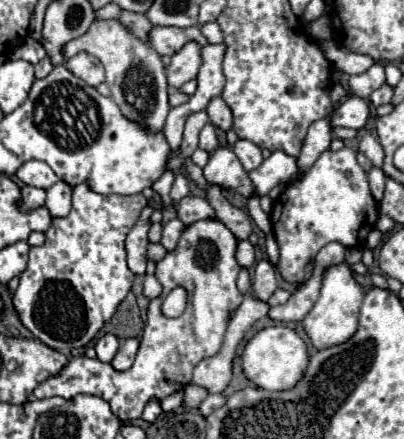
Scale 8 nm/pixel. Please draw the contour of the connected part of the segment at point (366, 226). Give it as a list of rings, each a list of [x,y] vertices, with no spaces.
[[[326,150],[312,168],[298,180],[286,186],[274,202],[270,220],[280,248],[278,272],[288,282],[302,282],[304,266],[328,242],[340,242],[348,248],[364,246],[368,232],[378,218],[376,200],[370,194],[366,172],[356,162],[356,150]]]

